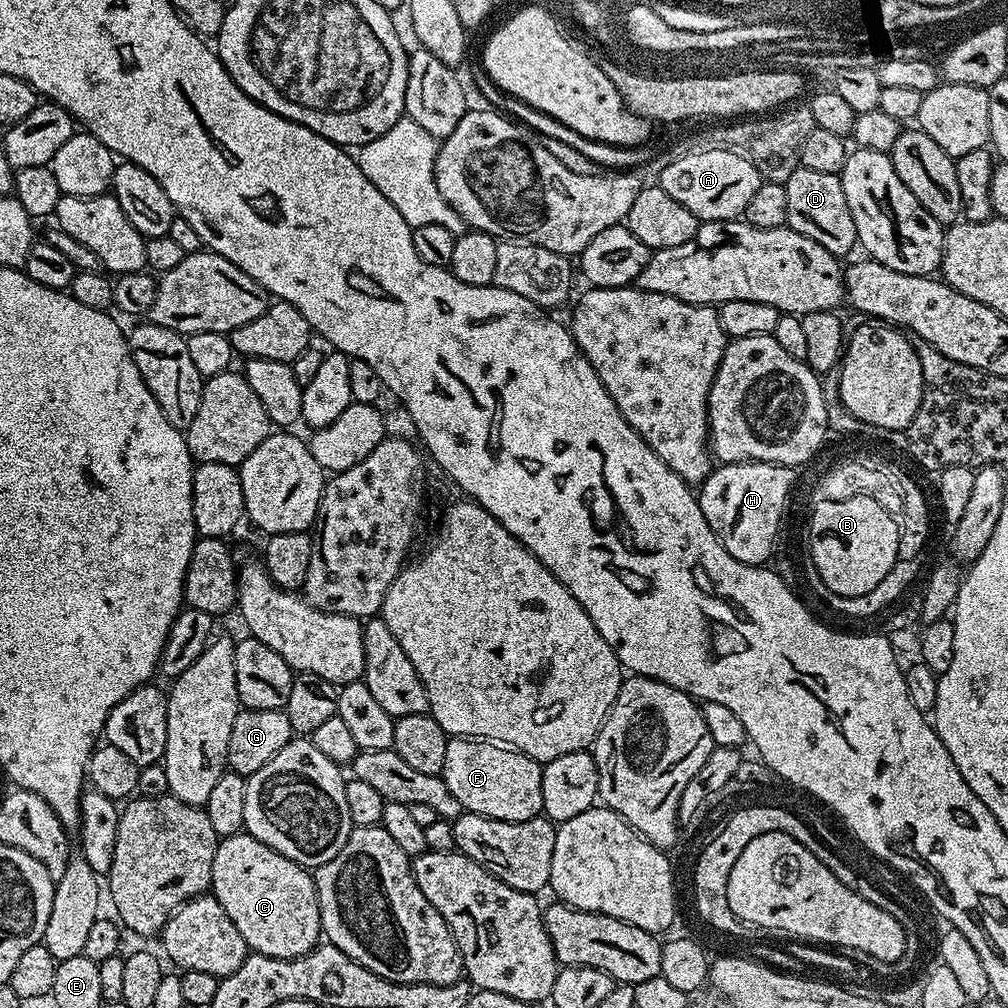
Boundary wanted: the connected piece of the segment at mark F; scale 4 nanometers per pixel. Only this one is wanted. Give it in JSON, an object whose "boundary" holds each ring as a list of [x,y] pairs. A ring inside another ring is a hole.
{"boundary":[[[452,738],[446,746],[442,775],[463,811],[491,820],[526,822],[543,813],[543,773],[541,761],[507,746],[479,738]]]}

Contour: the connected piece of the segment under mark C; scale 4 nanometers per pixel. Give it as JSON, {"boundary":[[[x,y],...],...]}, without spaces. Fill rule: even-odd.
{"boundary":[[[247,831],[235,832],[217,843],[210,892],[222,910],[230,914],[230,922],[238,926],[238,934],[242,934],[252,952],[293,960],[321,943],[320,907],[313,873],[258,842]]]}

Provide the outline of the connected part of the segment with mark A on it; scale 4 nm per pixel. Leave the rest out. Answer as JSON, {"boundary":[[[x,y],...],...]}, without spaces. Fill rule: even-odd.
{"boundary":[[[702,150],[702,154],[686,154],[669,161],[660,172],[658,187],[701,222],[743,217],[746,202],[750,202],[754,190],[762,183],[755,166],[730,150]]]}

